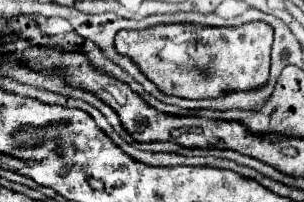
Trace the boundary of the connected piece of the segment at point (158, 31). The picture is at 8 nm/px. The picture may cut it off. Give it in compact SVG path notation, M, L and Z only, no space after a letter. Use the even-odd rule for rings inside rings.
M248 22L236 28L226 26L194 26L194 24L166 24L166 26L152 26L146 30L120 30L116 34L116 50L130 56L140 70L164 92L182 98L210 98L220 96L230 90L250 90L258 88L268 80L270 70L270 48L272 48L272 30L266 22ZM166 38L184 44L184 58L174 60L166 56L164 42Z

